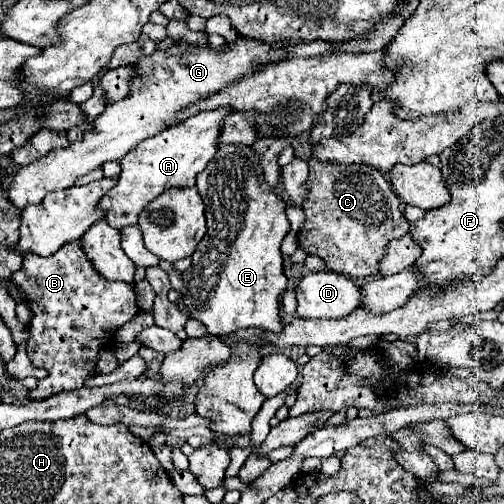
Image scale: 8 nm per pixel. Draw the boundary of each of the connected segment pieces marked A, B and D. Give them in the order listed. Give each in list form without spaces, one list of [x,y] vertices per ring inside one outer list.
[[[232,109],[198,113],[188,117],[184,123],[168,127],[162,133],[136,145],[136,149],[132,149],[122,159],[120,181],[100,199],[100,209],[108,211],[106,221],[116,229],[136,225],[140,209],[144,209],[144,205],[148,205],[162,191],[170,187],[194,187],[196,175],[204,171],[206,163],[216,155],[218,139],[224,129],[224,119],[232,113]]]
[[[80,239],[70,241],[68,245],[62,245],[50,257],[42,257],[36,253],[24,253],[22,267],[14,271],[10,279],[26,295],[26,303],[32,309],[32,319],[28,323],[28,333],[30,333],[28,357],[34,367],[42,367],[48,371],[48,377],[38,379],[36,389],[28,391],[32,399],[48,399],[60,391],[72,391],[72,389],[84,387],[84,379],[96,373],[100,351],[108,347],[114,333],[124,323],[134,319],[140,311],[136,305],[134,287],[124,281],[110,281],[106,277],[100,277],[100,273],[96,273],[94,265],[88,261],[86,253],[82,251]]]
[[[316,271],[308,273],[296,287],[296,301],[298,301],[298,317],[304,319],[342,319],[350,315],[354,309],[362,305],[362,291],[354,279],[346,277],[344,273],[334,271]]]

